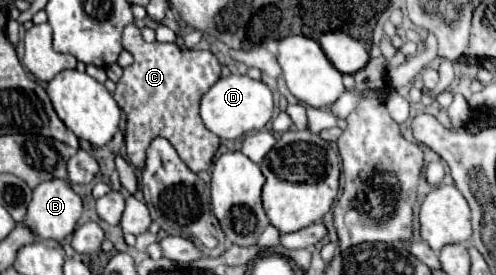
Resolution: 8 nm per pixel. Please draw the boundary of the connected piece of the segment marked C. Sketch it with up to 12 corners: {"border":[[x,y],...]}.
{"border":[[146,43],[114,99],[126,113],[130,163],[144,169],[164,137],[194,173],[212,165],[220,139],[198,105],[220,79],[210,51]]}

